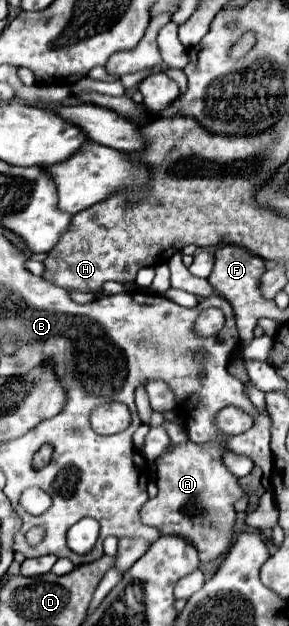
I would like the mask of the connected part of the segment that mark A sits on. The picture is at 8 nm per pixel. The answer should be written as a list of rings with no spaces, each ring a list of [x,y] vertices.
[[[187,442],[183,446],[171,446],[171,450],[167,454],[157,458],[159,494],[155,498],[151,498],[147,504],[143,504],[143,508],[141,508],[141,520],[145,522],[145,526],[157,528],[161,532],[161,536],[187,538],[187,542],[191,542],[197,548],[201,564],[215,560],[231,546],[231,538],[235,534],[235,524],[237,524],[237,512],[235,512],[233,504],[235,504],[235,500],[239,500],[243,496],[243,488],[239,486],[237,478],[223,466],[223,462],[219,462],[223,452],[225,452],[225,448],[221,444]]]

